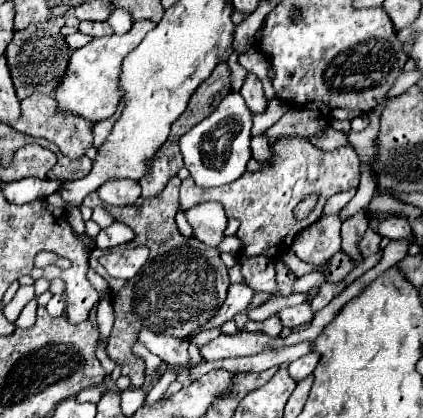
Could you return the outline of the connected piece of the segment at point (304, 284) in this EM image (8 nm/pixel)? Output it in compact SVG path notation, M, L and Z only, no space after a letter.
M313 271L299 278L292 287L292 293L307 293L312 287L320 286L325 282L324 275L319 271Z

